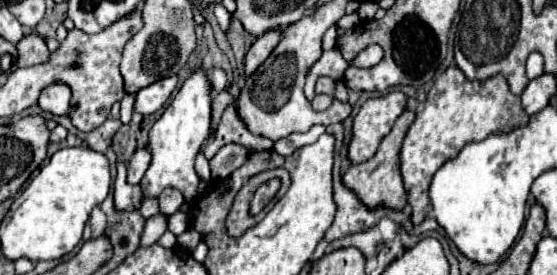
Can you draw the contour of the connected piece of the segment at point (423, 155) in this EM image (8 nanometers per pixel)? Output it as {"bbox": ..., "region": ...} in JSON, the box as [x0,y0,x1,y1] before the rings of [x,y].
{"bbox":[401,65,529,223],"region":[[[451,65],[431,87],[425,109],[417,113],[411,123],[401,149],[401,173],[403,183],[409,193],[409,203],[413,207],[413,223],[421,223],[431,211],[429,185],[435,171],[451,157],[455,157],[461,147],[469,141],[481,141],[489,133],[505,133],[513,127],[525,125],[529,115],[521,107],[521,97],[509,89],[507,79],[497,73],[485,81],[469,81],[457,65]]]}

